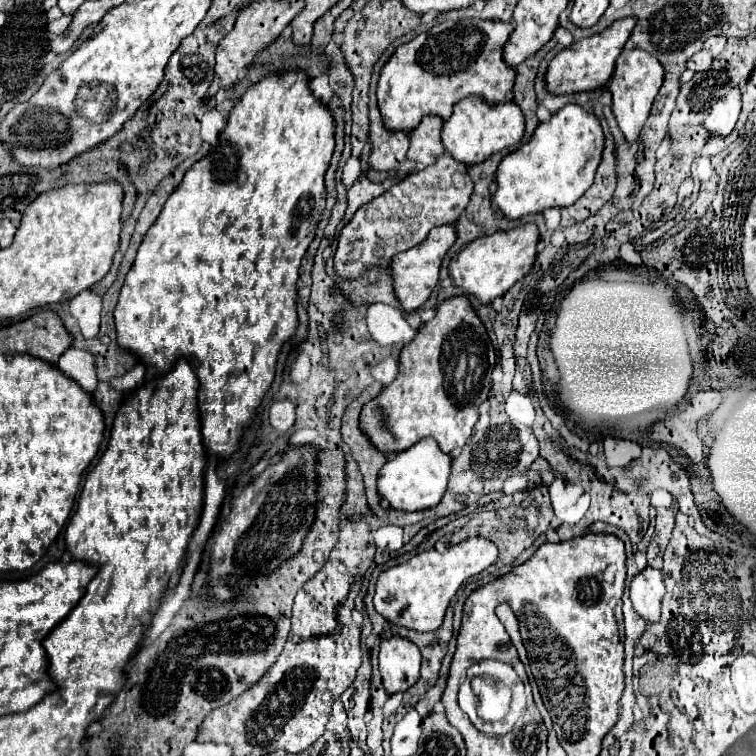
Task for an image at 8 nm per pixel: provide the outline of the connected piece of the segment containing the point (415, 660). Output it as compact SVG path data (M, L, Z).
M401 636L381 640L379 672L389 694L409 690L419 680L419 666L421 652L411 640Z

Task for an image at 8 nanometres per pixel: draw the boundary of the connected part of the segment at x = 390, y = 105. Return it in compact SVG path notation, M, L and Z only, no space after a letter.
M463 18L457 22L441 22L431 30L415 36L411 42L399 46L389 62L381 68L377 84L377 106L383 116L383 124L393 132L411 132L423 116L439 116L447 120L453 112L453 106L467 96L481 96L489 106L509 98L515 82L515 70L503 62L503 46L513 32L511 22L493 22L479 18Z

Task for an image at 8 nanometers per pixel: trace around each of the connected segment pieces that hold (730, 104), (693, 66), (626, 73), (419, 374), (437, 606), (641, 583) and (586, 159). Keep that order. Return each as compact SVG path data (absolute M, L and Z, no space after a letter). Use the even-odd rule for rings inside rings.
M733 88L729 90L721 100L717 100L707 116L707 120L703 122L703 126L711 132L711 134L723 134L727 136L741 112L741 90Z
M699 50L697 54L693 54L687 62L687 68L693 70L693 72L703 72L703 70L709 70L711 68L711 62L713 62L713 56L709 54L709 50Z
M637 48L623 50L619 54L611 80L607 84L607 90L613 96L613 114L615 114L615 120L627 142L635 142L639 138L641 126L645 124L645 120L649 116L653 98L657 96L661 82L663 82L663 70L661 70L661 64L657 62L657 58L653 58L651 54L637 50Z
M453 296L437 306L435 318L425 322L417 330L417 336L411 340L411 344L401 350L397 378L387 388L383 388L377 398L367 402L361 412L361 432L379 452L385 454L403 452L417 444L421 438L433 438L445 454L449 454L453 448L461 448L471 436L473 424L479 420L479 404L489 398L493 366L495 352L483 322L473 312L465 296ZM375 404L381 414L381 434L375 434Z
M469 538L457 546L447 548L447 552L421 552L411 560L397 564L381 572L373 596L375 610L391 624L405 626L419 632L437 630L443 622L449 600L457 588L471 576L483 572L497 562L497 548L487 538Z
M647 566L633 576L629 590L635 612L647 622L657 622L661 614L661 598L665 594L661 570Z
M577 104L563 106L557 114L553 114L547 122L541 122L537 130L533 132L531 140L517 148L515 152L507 154L505 160L501 160L499 170L497 170L497 192L493 194L493 206L507 218L515 220L525 214L537 214L547 208L565 208L577 202L593 184L593 174L601 162L601 152L603 152L603 130L599 120L583 110Z

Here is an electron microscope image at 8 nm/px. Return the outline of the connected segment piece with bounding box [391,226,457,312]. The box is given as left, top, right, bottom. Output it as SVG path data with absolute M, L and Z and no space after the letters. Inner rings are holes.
M439 226L429 232L429 238L425 238L425 242L421 242L421 246L413 246L401 254L395 254L395 258L391 262L393 290L405 312L413 312L425 304L425 300L429 298L431 290L435 288L435 284L439 280L441 260L443 260L445 252L451 248L451 244L455 242L455 238L457 238L457 234L455 234L453 226Z

